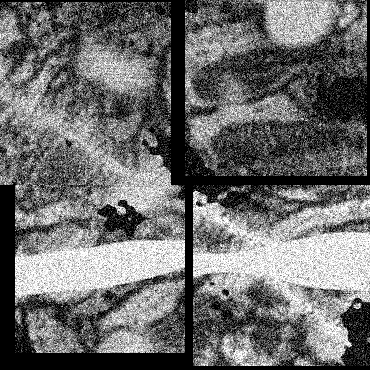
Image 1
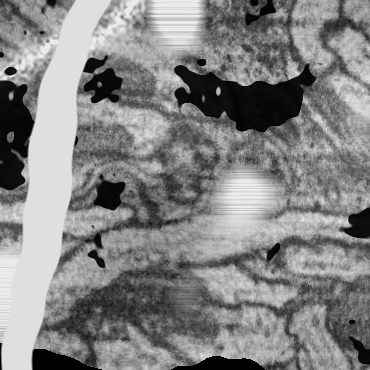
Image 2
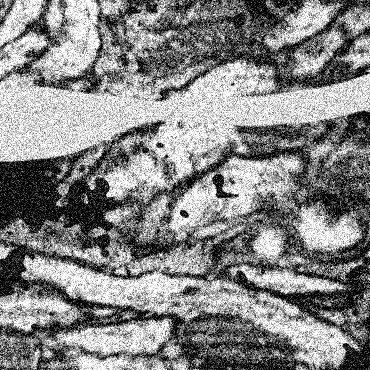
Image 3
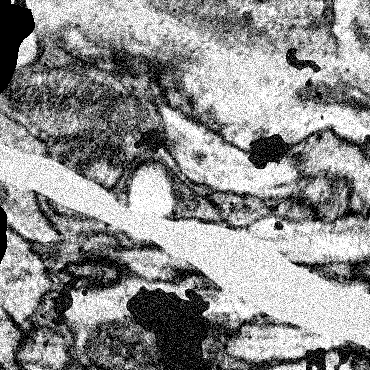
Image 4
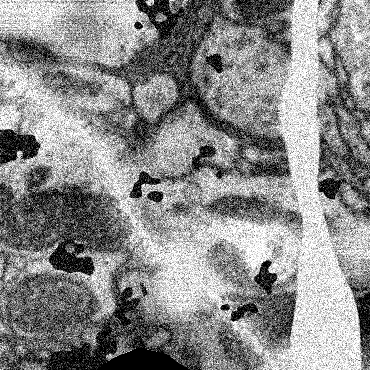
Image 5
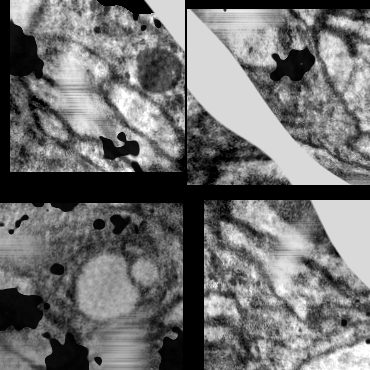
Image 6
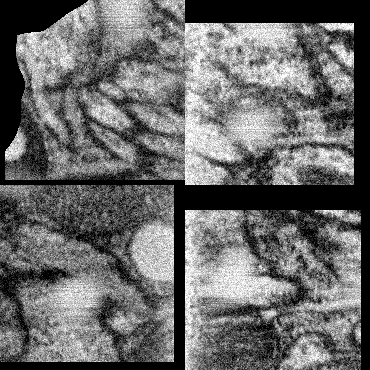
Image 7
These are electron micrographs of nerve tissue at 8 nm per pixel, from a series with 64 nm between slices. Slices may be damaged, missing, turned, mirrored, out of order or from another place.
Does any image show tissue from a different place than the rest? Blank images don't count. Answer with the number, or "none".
5

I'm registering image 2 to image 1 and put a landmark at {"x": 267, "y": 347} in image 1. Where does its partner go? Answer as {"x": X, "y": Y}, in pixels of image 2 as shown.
{"x": 84, "y": 323}

